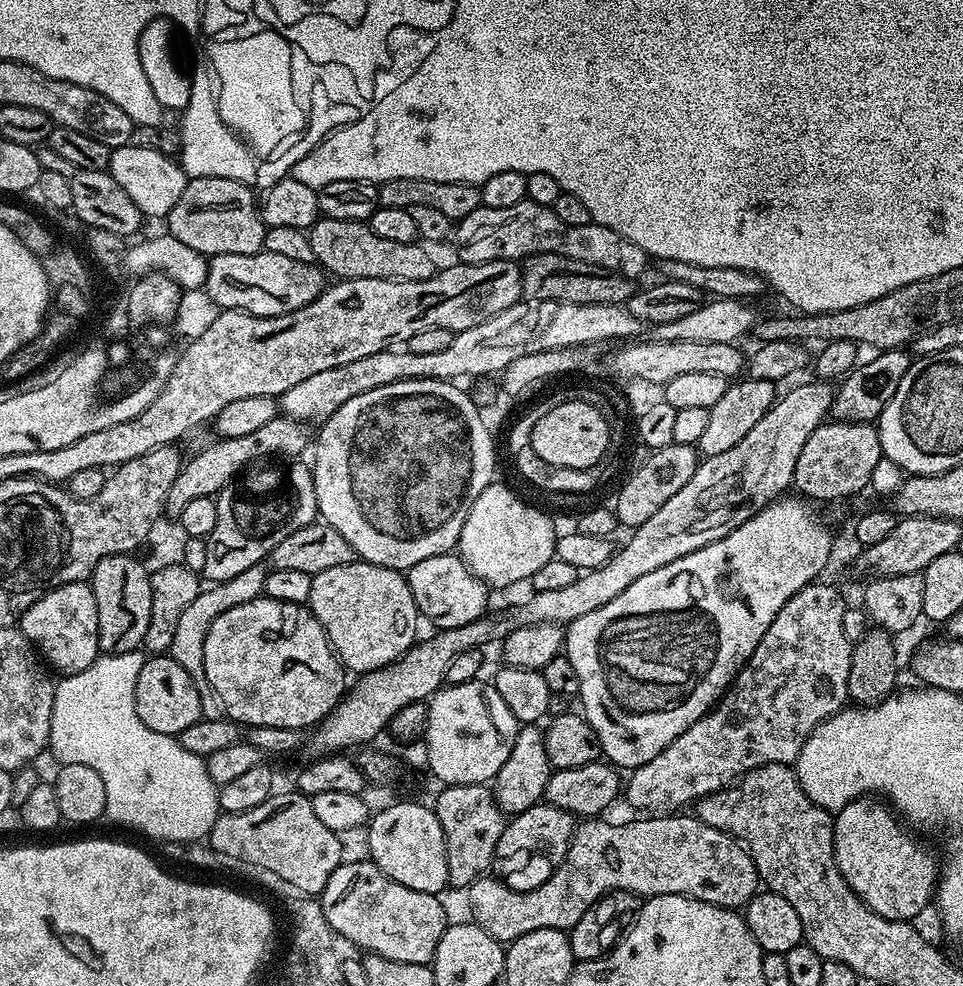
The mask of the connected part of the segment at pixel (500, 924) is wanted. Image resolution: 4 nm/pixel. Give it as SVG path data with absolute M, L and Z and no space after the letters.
M565 860L551 875L548 884L528 888L525 892L504 888L508 887L505 881L497 880L495 875L481 876L466 889L468 908L472 911L471 919L482 930L486 930L486 934L501 942L517 940L522 938L522 934L531 934L533 930L571 930L578 918L582 918L585 909L580 905L580 900L576 900L576 896L580 896L580 892L576 892L576 876L580 876L580 872L576 872L576 864Z

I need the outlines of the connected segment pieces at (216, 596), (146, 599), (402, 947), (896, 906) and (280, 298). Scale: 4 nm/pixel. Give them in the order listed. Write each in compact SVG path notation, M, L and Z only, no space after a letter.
M263 563L255 564L250 566L250 570L242 570L242 574L234 574L234 578L221 580L208 586L212 588L205 587L198 594L198 598L194 598L190 606L186 606L182 618L178 618L170 655L174 662L178 662L178 666L182 666L182 670L186 670L186 674L190 674L192 680L200 680L200 676L206 676L206 662L204 661L206 634L210 634L214 622L218 622L218 618L234 606L250 604L253 600L261 599L264 583L268 577L268 572L264 567Z
M132 554L102 558L90 577L94 606L98 606L98 642L106 656L137 651L146 638L146 626L150 626L152 578L145 561L136 558Z
M363 859L341 862L318 897L333 933L341 941L349 940L374 956L431 965L438 942L450 923L441 897L410 890L410 886L391 880L371 859Z
M875 795L859 796L854 802L842 806L842 810L835 813L832 822L834 858L842 878L846 878L850 890L854 890L854 894L858 894L861 902L870 906L870 910L874 910L874 914L887 920L915 921L915 916L927 904L929 907L933 903L938 883L937 857L935 860L907 830L909 831L898 819L897 813L883 799L877 798Z
M261 250L254 254L218 254L211 257L203 289L220 310L238 308L255 316L281 316L314 302L325 287L326 273L319 264L293 262L283 254Z

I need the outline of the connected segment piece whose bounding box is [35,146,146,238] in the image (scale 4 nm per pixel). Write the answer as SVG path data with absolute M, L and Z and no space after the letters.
M40 146L35 149L36 157L43 170L54 170L57 174L62 174L66 182L70 185L70 190L74 197L71 211L76 212L76 216L82 223L88 224L89 229L110 230L113 234L118 234L125 238L132 238L137 235L140 223L146 220L144 213L134 206L130 194L114 182L114 178L106 170L82 170L82 166L73 166L66 162L59 154L54 154L54 150L47 146Z

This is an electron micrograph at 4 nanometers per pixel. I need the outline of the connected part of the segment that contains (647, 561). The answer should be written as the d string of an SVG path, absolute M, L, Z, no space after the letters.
M819 378L813 381L813 384L796 384L785 396L783 393L738 446L722 454L703 457L696 465L694 478L690 478L690 482L686 482L686 486L682 486L682 490L678 490L674 498L669 498L647 522L635 528L629 535L632 537L621 548L619 545L602 567L587 569L563 590L532 592L521 608L513 610L512 616L485 614L466 626L437 631L432 634L436 636L421 639L409 648L397 663L363 673L352 693L349 696L347 693L313 731L317 731L310 736L312 748L316 751L313 753L340 754L348 750L344 748L364 744L380 731L384 732L404 706L427 701L445 687L446 670L450 662L454 662L454 654L462 654L462 650L471 648L483 649L491 640L503 641L521 624L550 622L571 626L575 620L591 617L612 606L608 604L614 603L631 584L643 581L654 570L670 566L670 562L678 558L694 554L694 550L715 546L754 513L761 512L773 500L781 499L793 487L794 466L798 466L798 454L802 454L806 438L829 419L832 410L833 385Z

